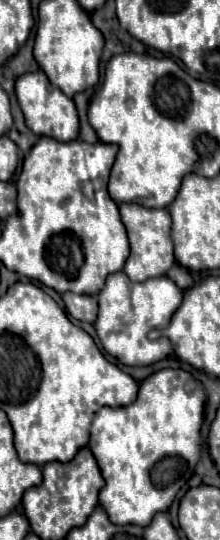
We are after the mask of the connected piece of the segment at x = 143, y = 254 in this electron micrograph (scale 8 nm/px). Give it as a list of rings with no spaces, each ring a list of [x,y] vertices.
[[[119,204],[121,220],[127,228],[129,234],[129,244],[131,244],[131,254],[123,266],[123,272],[131,280],[147,280],[153,276],[163,276],[173,264],[175,264],[175,254],[173,254],[173,242],[171,242],[171,216],[165,208],[159,210],[149,210],[137,204]]]

